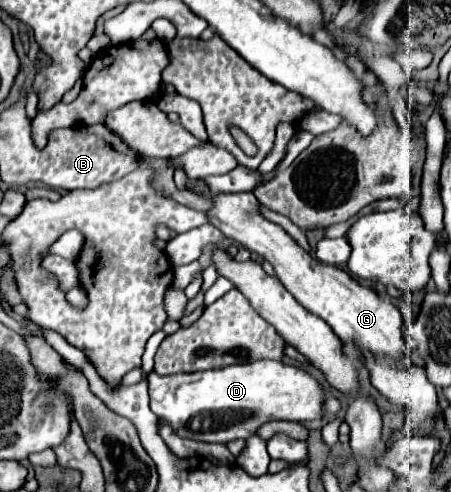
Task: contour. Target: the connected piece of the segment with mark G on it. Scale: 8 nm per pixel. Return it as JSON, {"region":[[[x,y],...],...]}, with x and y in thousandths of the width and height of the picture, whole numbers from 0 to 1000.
{"region":[[[428,364],[428,384],[424,384],[432,396],[446,396],[446,400],[463,400],[472,409],[472,421],[459,429],[459,445],[468,457],[477,457],[503,486],[517,486],[525,490],[530,498],[539,498],[543,506],[552,510],[565,510],[574,514],[583,526],[592,526],[605,547],[610,547],[610,559],[619,563],[619,571],[632,579],[632,587],[694,640],[712,644],[734,669],[738,677],[756,689],[756,693],[787,693],[796,697],[805,709],[831,717],[840,730],[885,730],[885,722],[898,722],[902,717],[902,693],[898,693],[898,677],[894,677],[894,640],[885,636],[885,628],[845,608],[831,587],[823,583],[809,583],[800,579],[787,563],[778,563],[769,551],[743,543],[743,539],[721,539],[703,526],[694,526],[685,514],[676,514],[650,486],[645,478],[619,461],[614,453],[588,445],[574,429],[574,404],[561,396],[561,392],[477,392],[468,396],[468,388],[459,384],[459,372],[450,364]]]}

